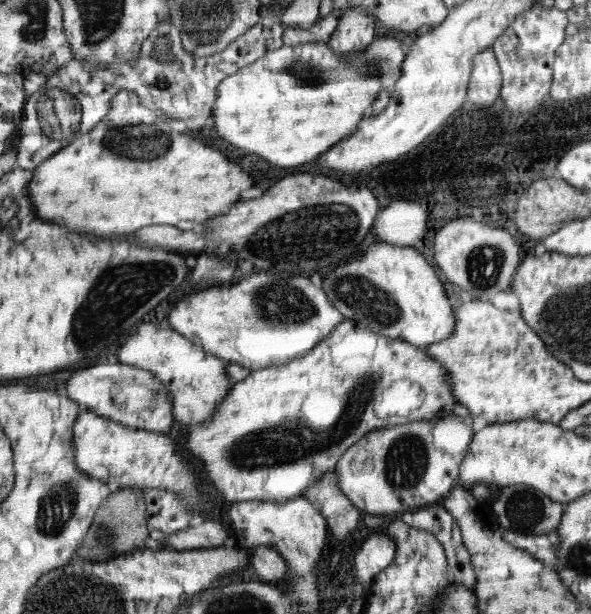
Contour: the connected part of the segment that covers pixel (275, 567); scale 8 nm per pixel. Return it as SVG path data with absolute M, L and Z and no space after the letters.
M270 547L248 548L251 560L251 570L257 574L260 581L277 585L287 580L287 560L281 552Z

